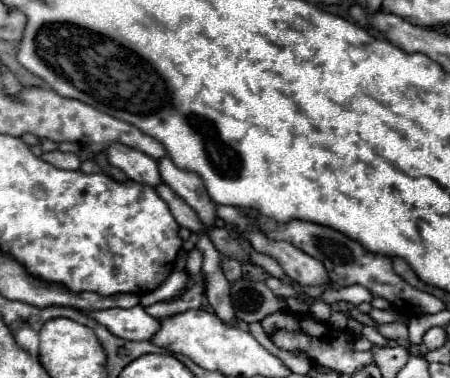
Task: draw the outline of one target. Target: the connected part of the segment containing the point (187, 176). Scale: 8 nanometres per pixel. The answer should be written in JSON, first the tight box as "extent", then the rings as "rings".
{"extent":[158,157,216,225],"rings":[[[162,157],[158,161],[158,171],[160,171],[162,181],[166,185],[170,185],[198,213],[198,217],[204,225],[214,225],[216,205],[210,201],[210,197],[204,189],[204,183],[196,173],[178,169],[170,157]]]}

